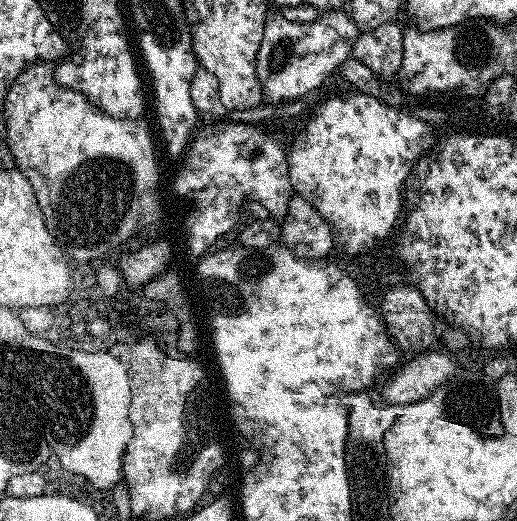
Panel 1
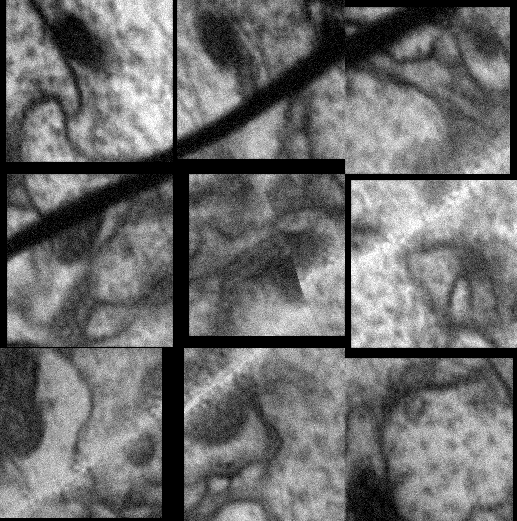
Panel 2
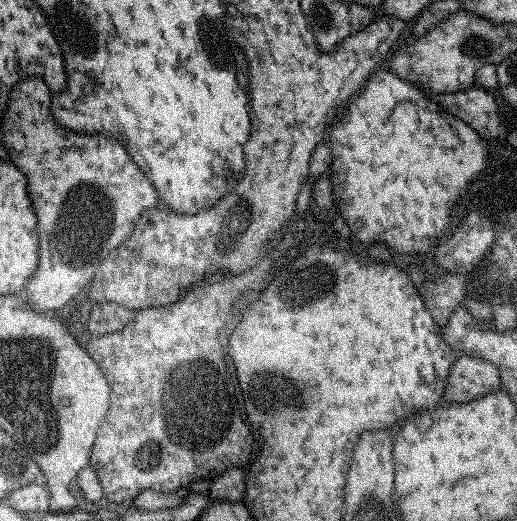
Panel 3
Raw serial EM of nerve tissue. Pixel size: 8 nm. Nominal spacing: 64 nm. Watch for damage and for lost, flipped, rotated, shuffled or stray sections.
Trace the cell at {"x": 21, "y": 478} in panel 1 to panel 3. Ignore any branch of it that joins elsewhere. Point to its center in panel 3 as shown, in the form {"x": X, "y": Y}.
{"x": 29, "y": 499}

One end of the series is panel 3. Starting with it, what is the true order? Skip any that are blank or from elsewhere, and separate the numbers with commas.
3, 2, 1

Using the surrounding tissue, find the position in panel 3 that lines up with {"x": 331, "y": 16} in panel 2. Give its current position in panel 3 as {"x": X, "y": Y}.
{"x": 321, "y": 8}

